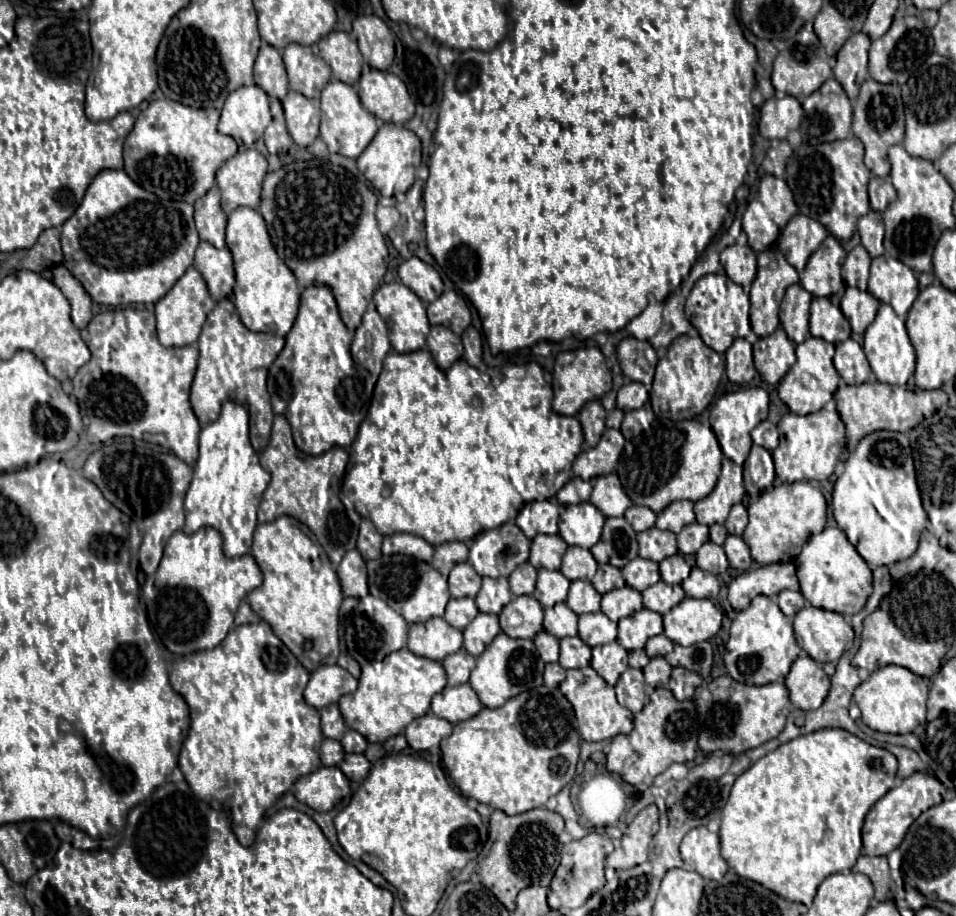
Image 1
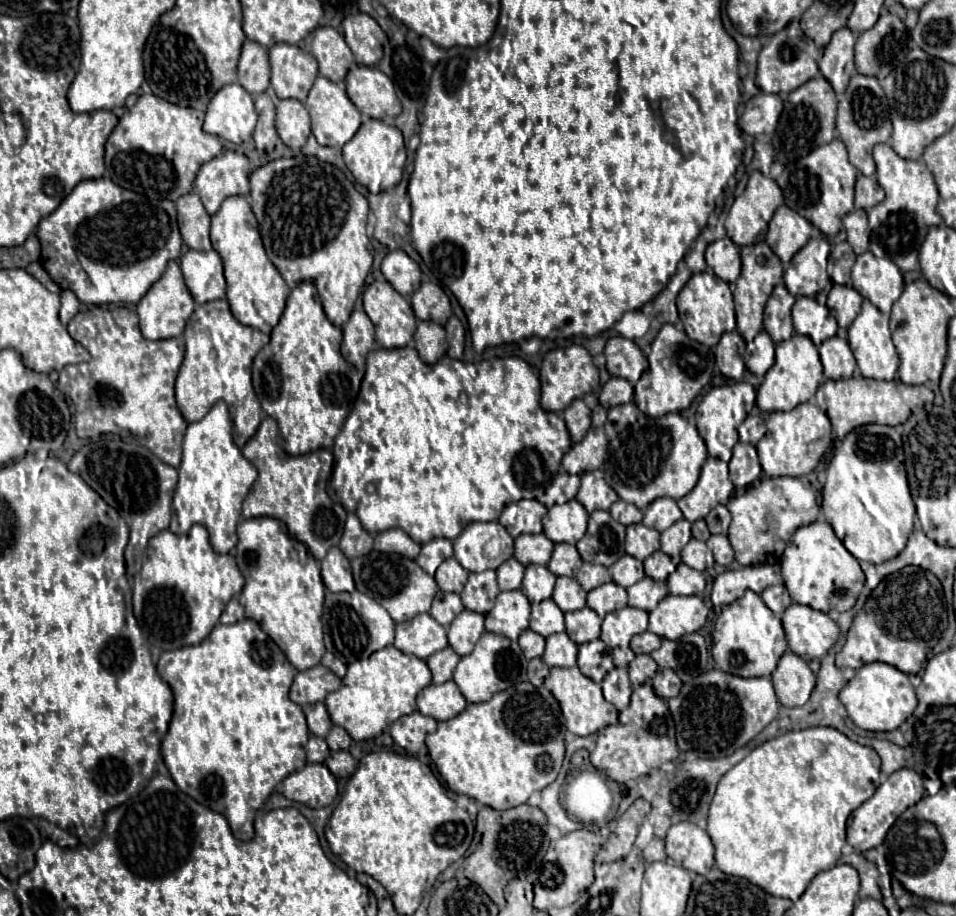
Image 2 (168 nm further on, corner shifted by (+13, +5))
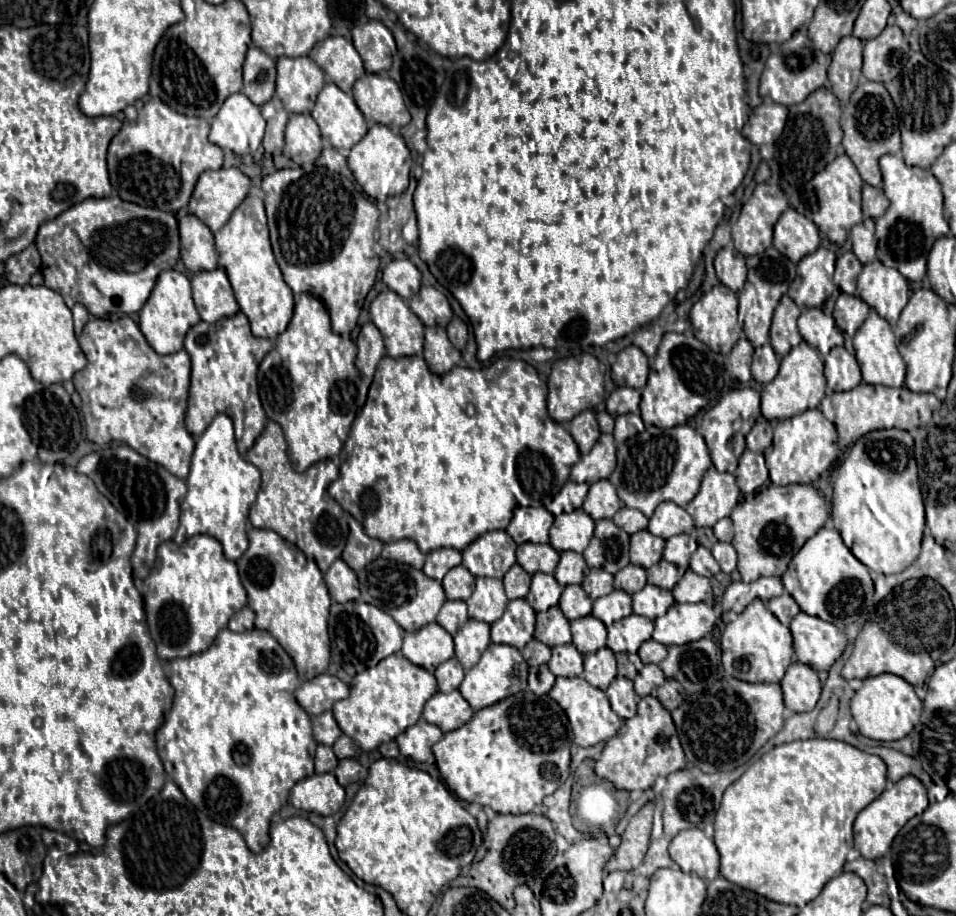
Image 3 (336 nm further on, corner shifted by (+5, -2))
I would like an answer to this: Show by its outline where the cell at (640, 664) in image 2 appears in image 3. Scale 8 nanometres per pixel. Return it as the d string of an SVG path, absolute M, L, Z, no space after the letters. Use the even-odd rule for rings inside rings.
M647 664L635 678L635 692L639 696L649 696L657 686L665 682L665 674L657 664Z

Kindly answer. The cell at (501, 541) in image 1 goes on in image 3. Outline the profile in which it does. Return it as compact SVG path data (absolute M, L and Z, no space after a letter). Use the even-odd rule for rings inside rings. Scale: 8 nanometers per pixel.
M487 532L463 550L463 566L473 576L495 576L493 560L501 558L499 576L503 576L515 564L515 548L517 544L507 536L507 532Z

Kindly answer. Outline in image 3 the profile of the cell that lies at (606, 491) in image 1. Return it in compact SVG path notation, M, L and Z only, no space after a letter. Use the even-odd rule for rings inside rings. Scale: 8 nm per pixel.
M599 480L599 482L591 484L585 504L583 504L583 510L593 520L603 520L603 518L613 518L613 514L621 506L623 506L623 502L619 500L613 484L609 480Z

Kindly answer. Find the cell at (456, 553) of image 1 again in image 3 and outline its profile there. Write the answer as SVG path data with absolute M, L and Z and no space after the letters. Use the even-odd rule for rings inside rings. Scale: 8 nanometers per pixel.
M439 548L439 550L433 550L427 554L427 560L425 560L425 566L423 566L423 572L435 580L443 580L443 576L461 564L461 552L459 550L453 550L453 548Z

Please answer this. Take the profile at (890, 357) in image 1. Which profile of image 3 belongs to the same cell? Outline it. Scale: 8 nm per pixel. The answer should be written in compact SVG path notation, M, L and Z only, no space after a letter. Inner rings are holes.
M875 310L869 312L867 320L859 328L859 332L853 336L853 346L855 346L855 356L861 366L863 382L867 384L883 384L891 388L901 388L905 380L905 362L895 346L895 336L893 330L889 328L887 320L883 320Z

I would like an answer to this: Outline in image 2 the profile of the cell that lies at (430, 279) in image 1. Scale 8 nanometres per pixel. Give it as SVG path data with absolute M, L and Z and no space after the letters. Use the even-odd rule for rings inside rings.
M391 251L381 263L385 279L405 297L415 293L421 285L421 269L405 251Z

